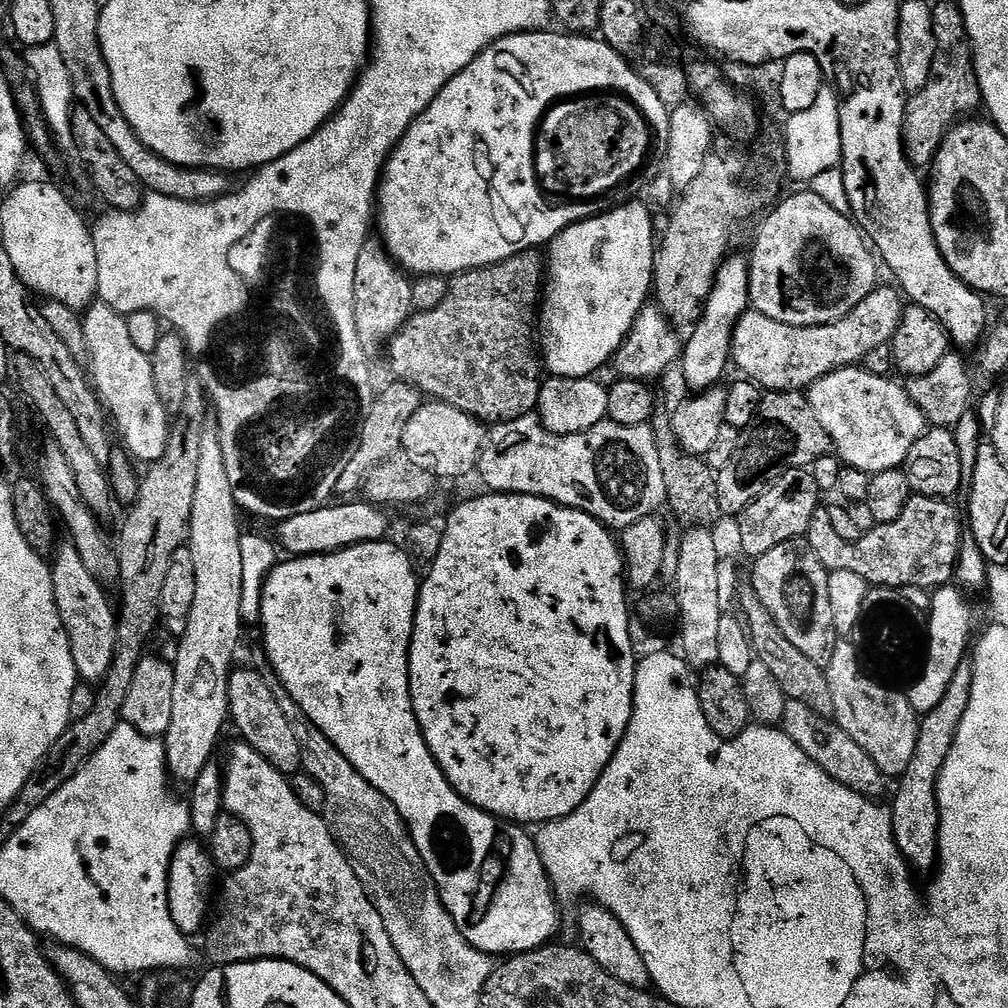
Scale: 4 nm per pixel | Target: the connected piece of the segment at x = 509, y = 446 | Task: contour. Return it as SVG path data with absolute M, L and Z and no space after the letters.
M536 414L495 425L487 433L484 450L480 453L479 476L489 493L509 492L546 498L553 504L590 514L609 530L623 530L642 518L659 513L659 508L665 507L668 498L662 462L658 462L656 435L651 427L618 426L607 418L590 430L569 436L559 436L546 430Z

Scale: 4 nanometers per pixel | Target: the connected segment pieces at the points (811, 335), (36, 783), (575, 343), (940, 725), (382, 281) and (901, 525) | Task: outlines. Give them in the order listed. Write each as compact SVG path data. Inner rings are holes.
M878 286L846 318L833 324L822 326L786 326L782 322L774 322L774 318L766 318L766 314L755 310L744 313L736 324L732 335L731 363L741 368L743 375L752 383L760 385L764 392L804 392L818 378L826 378L826 374L837 372L843 368L859 365L878 346L889 343L898 330L900 320L904 316L906 300L895 287Z
M198 378L189 379L186 388L186 406L182 406L182 410L174 418L174 423L168 434L168 444L164 448L164 456L149 467L152 469L148 473L143 473L140 481L140 493L137 494L134 503L129 507L133 508L129 510L128 517L125 518L124 525L120 528L118 555L120 557L120 580L122 585L124 584L124 593L120 596L120 604L118 600L118 619L116 622L118 642L116 643L114 662L110 666L108 677L96 688L94 710L90 714L86 714L86 718L73 720L62 734L58 745L60 760L56 754L49 755L46 763L37 768L34 774L30 774L26 786L20 791L19 798L8 807L6 819L8 819L9 829L19 828L22 822L26 822L26 818L30 818L30 814L34 814L34 810L38 810L38 806L42 806L42 802L46 802L46 798L50 798L50 794L54 794L54 790L62 790L62 786L66 786L66 782L70 782L70 778L74 778L74 774L78 774L80 767L100 749L102 742L106 742L106 738L110 738L110 734L114 734L114 730L122 722L126 694L130 694L130 682L134 682L134 670L140 659L146 655L144 643L147 642L148 635L155 630L156 624L158 628L161 623L162 585L166 583L166 574L170 570L170 558L174 558L176 551L185 547L188 542L188 531L194 510L194 490L198 490L198 454L202 450L202 434L209 427L209 424L210 401L206 391L204 391L204 385Z
M633 202L621 204L618 208L612 208L608 212L602 212L598 216L592 216L589 220L582 220L579 224L571 224L570 227L558 233L546 248L546 283L542 289L542 307L538 312L538 344L542 349L542 364L545 369L549 368L552 376L565 376L566 378L592 378L597 375L596 371L604 363L615 357L622 342L630 334L638 314L649 303L650 293L654 288L654 269L656 267L656 254L658 251L658 233L654 223L654 216L648 213L647 203Z
M963 662L951 679L942 702L922 716L918 730L918 746L914 746L914 758L910 758L910 766L906 766L903 776L899 777L897 784L900 785L896 788L896 797L893 798L892 804L890 803L896 845L915 871L917 868L920 872L931 873L938 864L940 807L936 787L942 774L942 766L946 766L946 758L950 758L950 746L954 746L958 726L962 726L962 714L966 714L966 706L970 706L971 689L972 666L971 663Z
M369 238L362 246L355 273L354 316L357 319L358 336L368 350L383 349L414 314L413 281L409 273L392 259L388 249L376 238Z
M914 494L906 502L906 510L902 510L894 522L877 524L854 542L846 542L837 535L827 507L822 506L814 518L810 518L806 542L810 550L818 554L818 562L822 562L829 572L851 570L853 574L866 578L869 586L878 588L899 590L906 586L918 586L935 590L953 583L960 541L966 536L961 513L960 516L956 513L952 503L951 499L939 500Z

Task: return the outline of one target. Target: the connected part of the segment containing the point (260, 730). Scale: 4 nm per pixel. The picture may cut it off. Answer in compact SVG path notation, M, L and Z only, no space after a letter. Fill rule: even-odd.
M237 667L230 674L228 714L231 723L236 723L236 728L240 731L239 739L258 750L258 754L262 754L262 758L266 758L266 762L270 762L274 770L291 778L303 769L302 749L298 747L298 737L294 735L286 714L282 714L278 698L271 692L270 686L266 686L263 671L255 672L252 668Z

